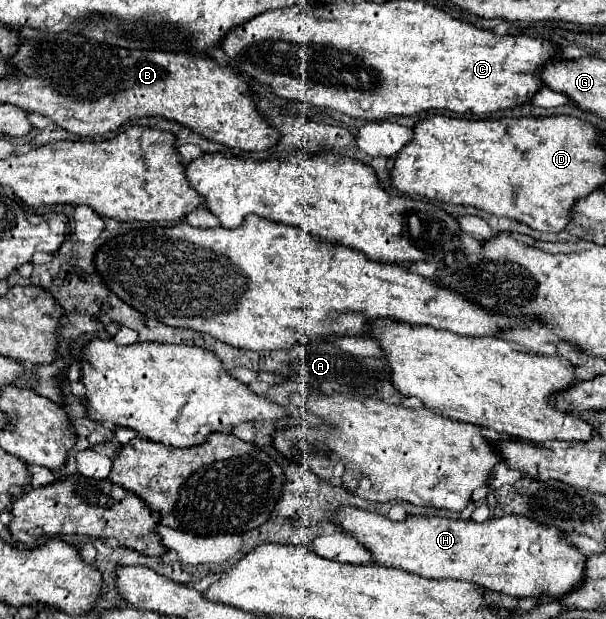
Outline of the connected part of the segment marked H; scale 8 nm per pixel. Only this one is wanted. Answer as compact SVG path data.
M343 505L339 511L333 513L333 523L337 523L343 531L351 533L357 541L363 541L363 545L367 545L367 549L371 549L371 557L375 557L375 563L377 565L385 565L385 567L397 567L401 571L407 571L407 573L413 573L413 575L423 575L427 579L457 579L457 581L469 581L469 583L475 583L479 587L485 587L489 591L497 591L497 593L505 593L505 595L511 595L511 597L541 597L541 595L549 595L549 597L561 597L565 595L567 591L571 591L575 585L581 583L583 579L583 565L585 565L585 555L579 553L575 547L567 545L565 541L561 541L561 533L551 527L551 525L541 525L537 521L531 521L527 517L521 517L521 515L505 515L505 517L491 517L483 523L477 523L473 519L443 519L443 517L425 517L425 515L411 515L407 517L405 521L391 521L389 517L383 517L379 513L369 513L365 509L359 509L359 507L351 507L351 505Z

